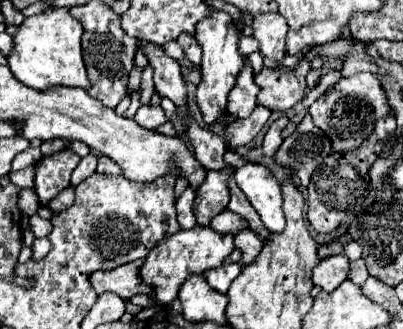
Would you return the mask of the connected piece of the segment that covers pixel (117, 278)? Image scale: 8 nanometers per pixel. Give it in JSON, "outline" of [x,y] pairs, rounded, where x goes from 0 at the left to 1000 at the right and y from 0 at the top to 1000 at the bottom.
{"outline":[[[333,790],[273,827],[233,827],[223,839],[223,857],[243,894],[283,888],[303,912],[318,912],[337,894],[377,894],[382,875],[357,863],[347,845],[347,809],[352,809],[352,790]]]}

